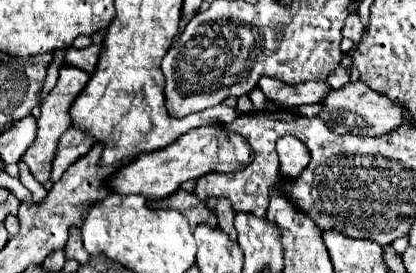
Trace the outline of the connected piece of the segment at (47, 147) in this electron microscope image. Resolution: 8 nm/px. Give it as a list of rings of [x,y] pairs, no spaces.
[[[65,64],[59,70],[57,86],[45,96],[45,100],[41,104],[41,116],[37,118],[37,136],[35,136],[33,144],[29,146],[29,150],[23,156],[23,160],[31,168],[33,176],[41,184],[45,184],[51,178],[51,162],[53,162],[53,152],[57,152],[57,140],[69,128],[69,124],[71,124],[71,120],[69,120],[69,108],[73,106],[73,100],[81,94],[81,90],[85,88],[87,82],[89,82],[89,74],[87,72],[81,72],[79,68],[69,68],[69,64]]]

